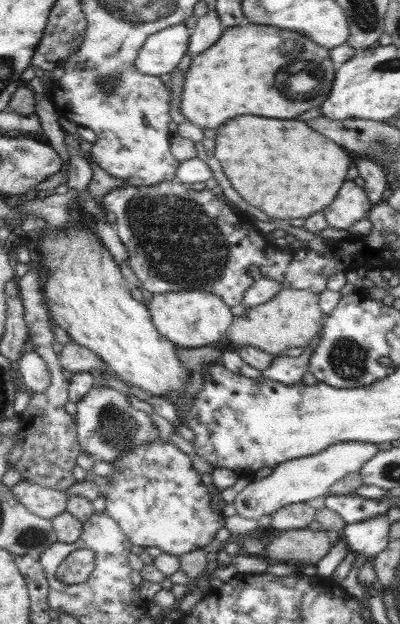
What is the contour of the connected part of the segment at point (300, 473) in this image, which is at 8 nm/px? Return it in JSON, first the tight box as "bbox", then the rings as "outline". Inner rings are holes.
{"bbox":[235,442,379,519],"outline":[[[340,442],[328,446],[319,454],[291,459],[273,467],[272,473],[262,479],[251,478],[250,483],[235,497],[236,513],[244,519],[260,519],[293,503],[307,502],[315,497],[329,495],[332,484],[348,474],[360,471],[369,459],[379,452],[377,443]]]}

